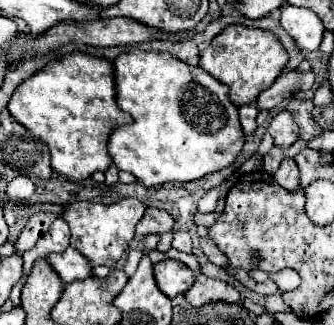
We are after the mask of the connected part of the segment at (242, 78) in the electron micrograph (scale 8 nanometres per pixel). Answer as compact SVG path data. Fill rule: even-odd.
M227 26L209 42L209 46L201 52L199 58L199 66L203 70L229 86L229 98L237 106L255 100L261 90L271 86L271 82L281 74L285 64L287 52L277 40L277 36L267 30L247 26Z

